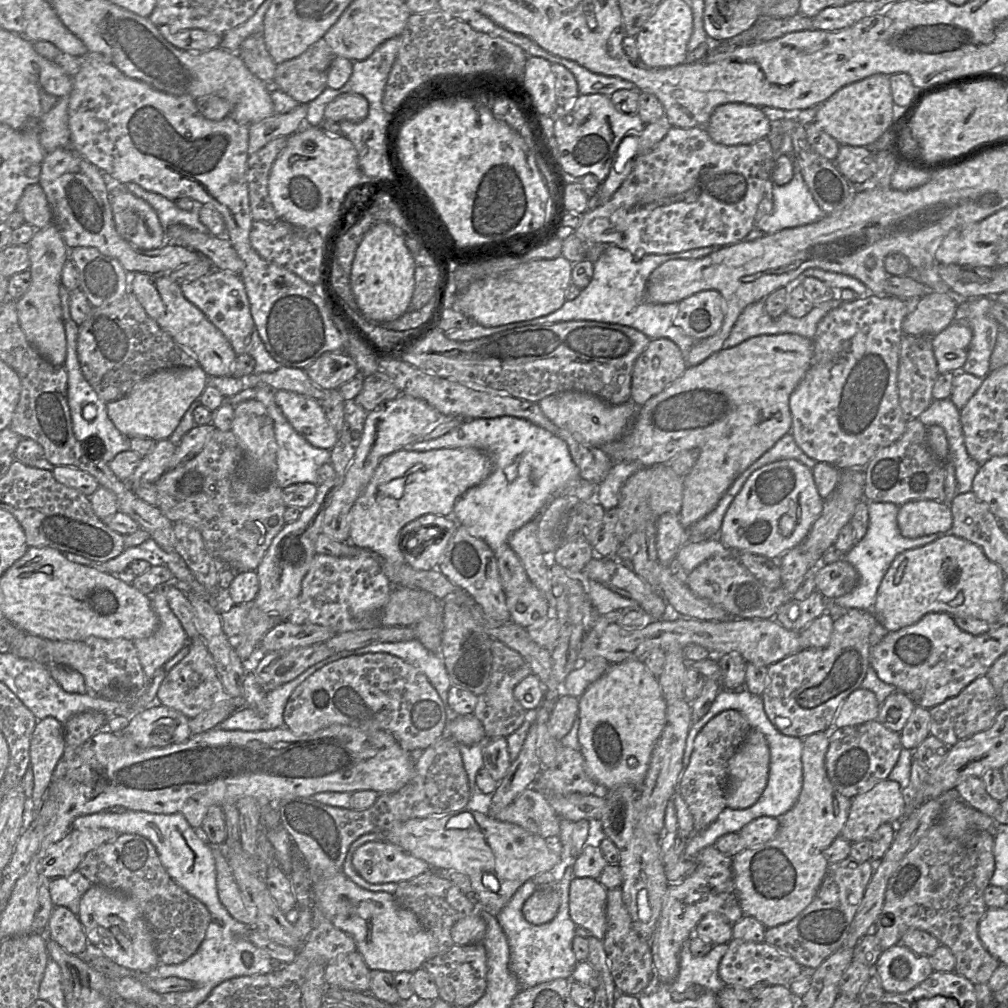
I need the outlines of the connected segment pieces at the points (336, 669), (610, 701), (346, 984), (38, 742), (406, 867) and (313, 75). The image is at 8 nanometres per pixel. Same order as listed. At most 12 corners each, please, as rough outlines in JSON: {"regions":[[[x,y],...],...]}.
{"regions":[[[367,653],[304,680],[295,735],[334,724],[390,732],[415,761],[444,704],[399,657]],[[641,659],[579,697],[587,775],[640,791],[666,724]],[[355,950],[331,959],[327,986],[370,993],[371,970]],[[37,720],[31,736],[34,786],[23,830],[33,822],[65,749],[63,724]],[[388,841],[353,854],[368,883],[399,883],[432,869]],[[321,38],[277,64],[274,81],[299,104],[327,88],[335,57]]]}

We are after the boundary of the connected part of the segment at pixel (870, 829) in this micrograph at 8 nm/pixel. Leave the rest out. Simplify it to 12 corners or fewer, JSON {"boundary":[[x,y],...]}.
{"boundary":[[883,780],[852,799],[841,835],[870,840],[908,815],[900,784]]}

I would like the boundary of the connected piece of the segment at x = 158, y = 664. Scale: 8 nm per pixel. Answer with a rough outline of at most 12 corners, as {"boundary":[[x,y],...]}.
{"boundary":[[165,586],[150,598],[159,619],[134,641],[147,683],[189,642]]}

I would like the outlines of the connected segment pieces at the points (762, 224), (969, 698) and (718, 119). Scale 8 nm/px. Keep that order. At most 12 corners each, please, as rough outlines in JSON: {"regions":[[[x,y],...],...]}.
{"regions":[[[799,167],[773,187],[773,208],[755,227],[765,234],[827,214]],[[984,675],[929,709],[930,734],[953,747],[1002,709]],[[727,103],[705,128],[734,146],[767,138],[760,107]]]}

